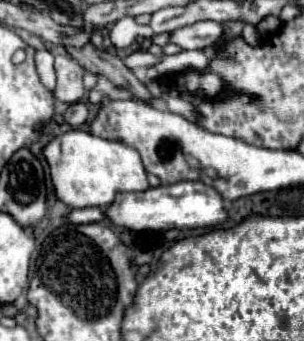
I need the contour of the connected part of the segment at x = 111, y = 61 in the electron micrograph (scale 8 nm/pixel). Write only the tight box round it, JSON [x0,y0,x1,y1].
[67,45,129,89]

